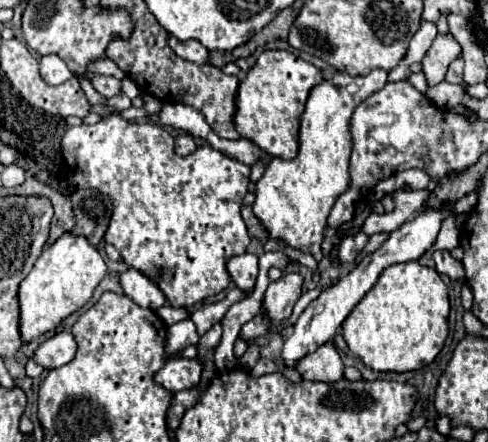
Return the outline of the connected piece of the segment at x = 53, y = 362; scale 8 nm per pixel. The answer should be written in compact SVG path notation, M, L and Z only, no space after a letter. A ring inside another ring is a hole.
M61 331L49 337L47 341L43 341L33 351L33 359L45 369L55 369L69 363L75 357L75 351L77 351L77 343L73 335L67 331Z

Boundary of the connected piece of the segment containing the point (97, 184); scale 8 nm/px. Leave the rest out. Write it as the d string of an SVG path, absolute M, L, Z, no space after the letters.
M111 115L107 121L95 125L69 127L61 147L63 157L71 167L71 185L93 187L113 201L113 217L105 241L121 253L129 267L135 267L153 279L165 293L169 305L191 309L189 305L217 295L229 285L227 261L233 255L245 253L251 241L239 211L243 197L247 195L249 165L231 159L209 145L201 145L191 155L179 157L173 151L173 137L165 127L155 123L131 123L119 115Z

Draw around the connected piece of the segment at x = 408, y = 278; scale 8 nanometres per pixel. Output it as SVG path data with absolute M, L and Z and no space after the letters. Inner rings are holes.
M407 261L387 267L377 279L375 287L355 305L349 317L343 321L343 337L349 349L373 371L415 371L429 365L439 351L449 333L449 297L447 287L439 273L417 261Z

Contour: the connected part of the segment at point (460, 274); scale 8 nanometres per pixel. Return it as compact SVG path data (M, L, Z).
M435 251L433 253L433 261L435 261L435 269L451 279L463 281L465 279L465 269L461 267L461 263L457 259L451 257L449 251Z

